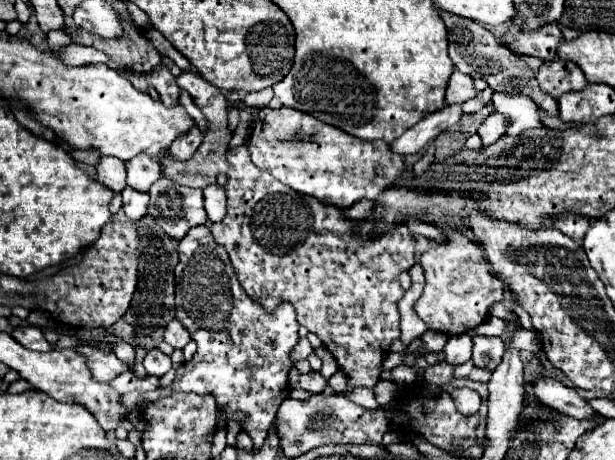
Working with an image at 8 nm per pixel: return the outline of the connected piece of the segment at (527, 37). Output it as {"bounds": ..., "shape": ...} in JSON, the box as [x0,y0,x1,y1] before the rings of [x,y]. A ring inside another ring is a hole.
{"bounds":[500,24,562,60],"shape":[[[544,24],[538,30],[520,30],[518,34],[504,34],[500,44],[522,56],[534,56],[540,60],[554,60],[556,48],[562,42],[558,24]]]}

